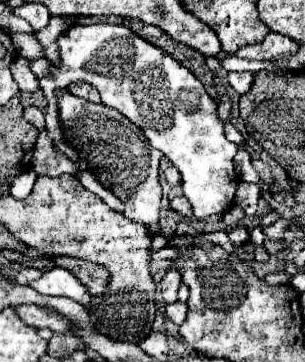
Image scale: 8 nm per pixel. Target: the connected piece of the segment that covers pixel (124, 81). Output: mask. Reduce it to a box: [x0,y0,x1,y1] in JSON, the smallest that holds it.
[40,26,238,220]

